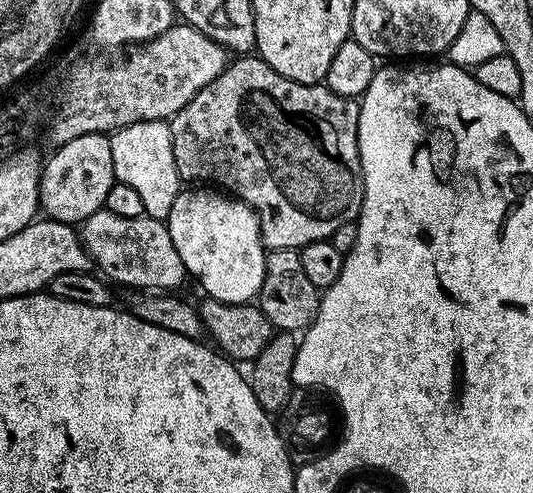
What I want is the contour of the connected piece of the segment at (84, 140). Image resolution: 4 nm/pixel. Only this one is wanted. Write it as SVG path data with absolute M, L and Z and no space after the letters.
M106 133L81 135L54 152L48 161L46 158L39 175L39 207L52 221L78 226L106 206L109 187L116 182L111 139Z

